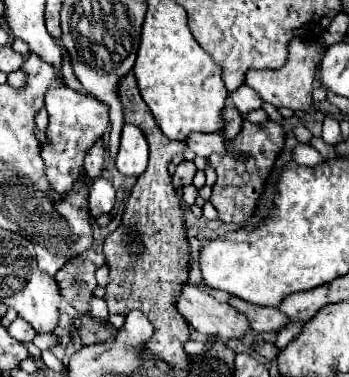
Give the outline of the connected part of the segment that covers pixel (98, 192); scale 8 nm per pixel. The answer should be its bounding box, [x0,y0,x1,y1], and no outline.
[88,177,116,217]

